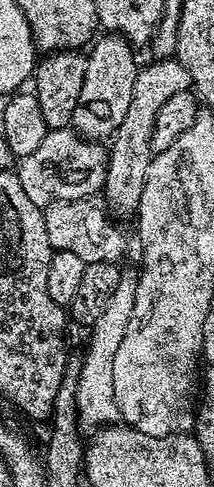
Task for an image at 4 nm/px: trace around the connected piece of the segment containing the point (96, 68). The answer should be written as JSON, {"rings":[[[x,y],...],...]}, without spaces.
{"rings":[[[112,32],[100,35],[90,47],[86,58],[87,69],[79,94],[79,104],[75,108],[72,127],[87,140],[105,140],[112,137],[134,95],[135,76],[139,69],[136,51],[120,34]]]}

